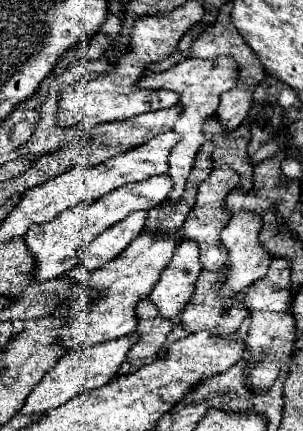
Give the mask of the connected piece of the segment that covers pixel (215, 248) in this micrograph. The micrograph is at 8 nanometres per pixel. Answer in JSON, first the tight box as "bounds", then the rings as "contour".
{"bounds":[182,166,238,272],"contour":[[[218,166],[210,172],[210,176],[198,186],[198,194],[196,194],[196,204],[194,208],[190,210],[182,230],[184,230],[184,238],[188,240],[194,240],[198,242],[198,248],[200,248],[200,264],[204,270],[210,270],[210,272],[216,272],[220,266],[224,266],[226,262],[226,250],[222,248],[220,244],[220,230],[228,224],[230,220],[230,214],[224,210],[224,198],[230,190],[234,190],[238,186],[238,174],[228,168],[228,166]]]}

